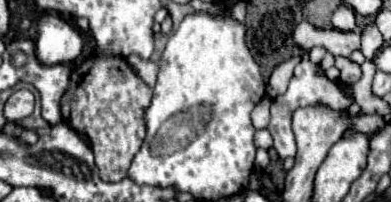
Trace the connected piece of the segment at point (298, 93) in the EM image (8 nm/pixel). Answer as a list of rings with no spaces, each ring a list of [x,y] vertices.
[[[302,60],[294,68],[294,76],[290,78],[288,90],[282,96],[272,100],[272,118],[270,118],[268,130],[270,130],[272,138],[274,138],[274,148],[276,148],[280,158],[296,154],[296,142],[294,142],[294,134],[292,134],[292,128],[290,128],[292,112],[296,108],[300,108],[300,106],[314,106],[314,104],[324,104],[324,106],[332,108],[334,112],[344,112],[344,110],[350,108],[352,98],[344,92],[344,88],[340,84],[336,84],[328,76],[320,74],[318,72],[318,64],[312,64],[310,60]]]

